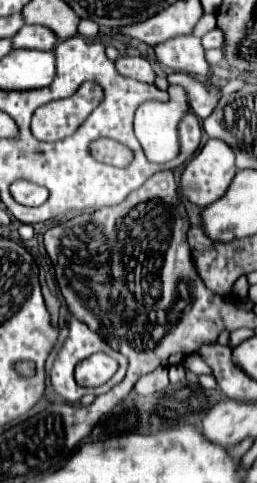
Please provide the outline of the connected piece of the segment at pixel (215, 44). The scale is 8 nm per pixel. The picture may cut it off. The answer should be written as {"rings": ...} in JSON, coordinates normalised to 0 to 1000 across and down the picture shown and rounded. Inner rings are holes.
{"rings":[[[856,58],[809,66],[809,70],[786,79],[786,95],[794,95],[802,104],[817,104],[817,99],[872,99],[872,91],[879,91],[879,75],[872,75],[872,66],[864,66]]]}

